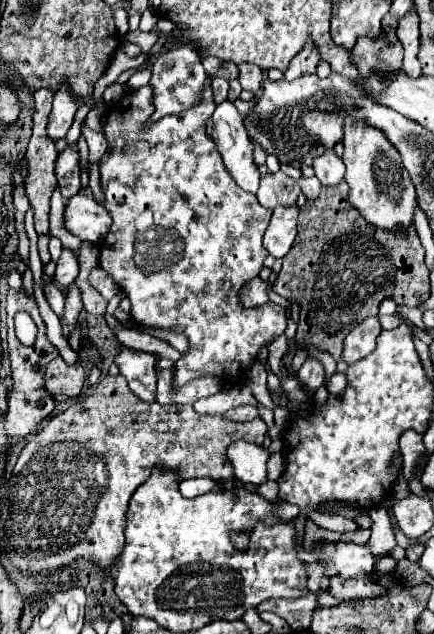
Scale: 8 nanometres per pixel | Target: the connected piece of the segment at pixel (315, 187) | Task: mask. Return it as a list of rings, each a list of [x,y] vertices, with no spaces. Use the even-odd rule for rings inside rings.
[[[303,177],[303,179],[299,179],[299,185],[301,185],[305,197],[311,199],[311,201],[315,201],[319,197],[319,193],[321,193],[321,183],[315,177],[309,177],[309,179]]]

